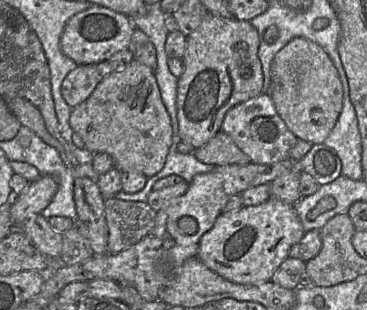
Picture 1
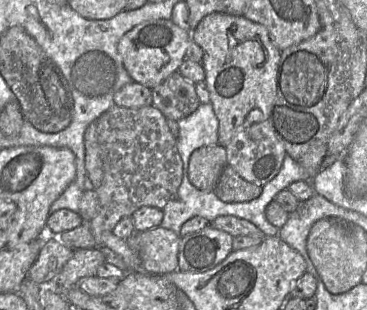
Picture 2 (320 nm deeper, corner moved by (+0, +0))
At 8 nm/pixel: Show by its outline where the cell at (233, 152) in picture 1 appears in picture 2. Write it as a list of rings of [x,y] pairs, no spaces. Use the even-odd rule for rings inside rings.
[[[227,164],[214,188],[214,192],[223,202],[249,202],[261,195],[262,186],[246,181]]]

